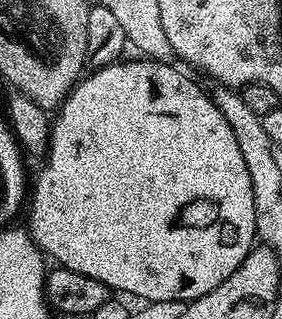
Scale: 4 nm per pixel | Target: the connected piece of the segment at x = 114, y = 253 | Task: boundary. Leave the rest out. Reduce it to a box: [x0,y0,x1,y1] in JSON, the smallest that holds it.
[28,59,256,302]

